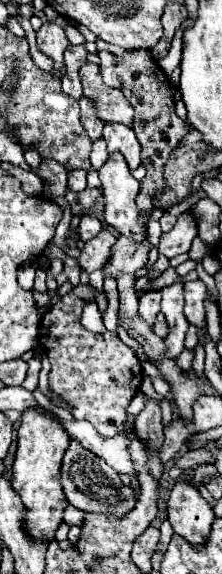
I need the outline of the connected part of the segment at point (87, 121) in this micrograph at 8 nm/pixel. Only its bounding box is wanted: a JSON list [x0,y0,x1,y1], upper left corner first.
[80,96,104,142]

